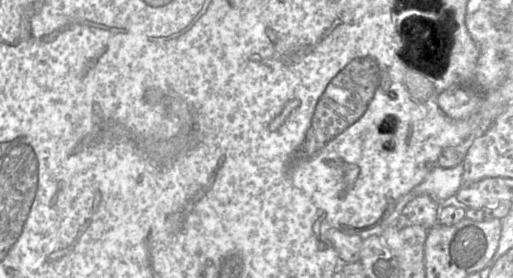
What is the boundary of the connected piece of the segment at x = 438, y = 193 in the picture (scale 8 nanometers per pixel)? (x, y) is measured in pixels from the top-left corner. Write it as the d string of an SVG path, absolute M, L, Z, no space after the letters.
M463 163L453 168L441 168L435 165L425 180L397 202L394 210L382 222L382 229L395 225L406 205L420 195L429 195L438 203L454 196L462 186L463 173Z

